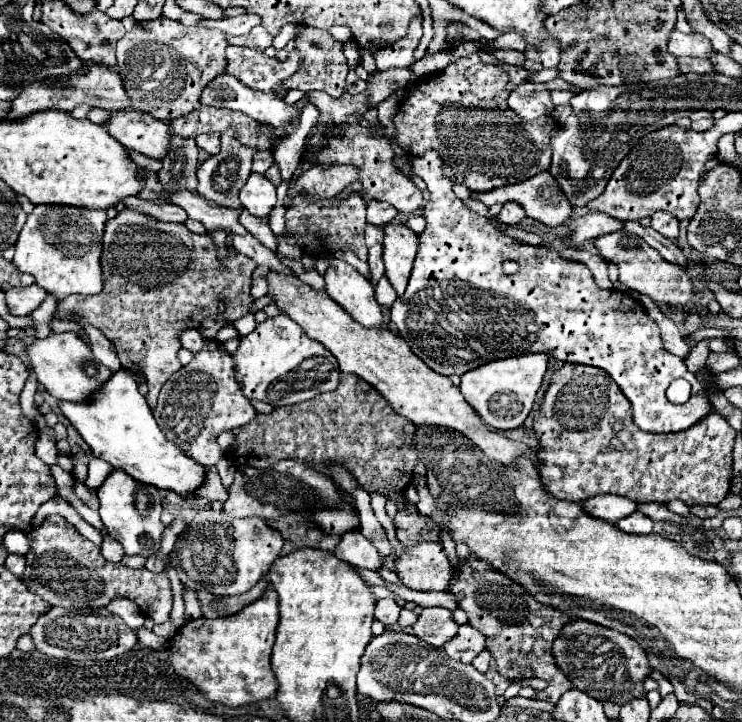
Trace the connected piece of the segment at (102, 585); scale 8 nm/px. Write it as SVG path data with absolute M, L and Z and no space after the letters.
M57 514L47 516L39 528L27 532L27 538L31 542L31 550L25 554L27 568L23 580L27 588L41 596L47 604L69 610L97 610L109 604L113 596L123 596L133 600L155 624L169 620L173 594L165 570L155 574L147 568L127 568L121 562L107 562L93 542L83 538L77 528L73 528L63 516Z

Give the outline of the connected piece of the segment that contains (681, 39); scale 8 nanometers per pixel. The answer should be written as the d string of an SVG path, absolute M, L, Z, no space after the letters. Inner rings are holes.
M675 30L669 38L669 48L667 48L673 56L699 56L699 58L707 58L713 56L715 48L713 44L709 44L707 36L701 36L697 32L693 34L683 34L679 30Z

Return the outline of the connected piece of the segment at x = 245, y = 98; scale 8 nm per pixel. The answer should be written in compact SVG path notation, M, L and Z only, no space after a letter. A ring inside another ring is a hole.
M221 74L215 80L211 80L203 94L201 94L201 104L205 106L215 106L215 108L229 108L229 110L239 110L247 116L251 116L253 120L259 122L267 122L273 128L283 128L285 134L293 134L297 130L299 124L299 102L295 104L287 104L283 98L275 96L275 94L265 94L265 92L257 92L251 88L245 88L235 76L229 74Z

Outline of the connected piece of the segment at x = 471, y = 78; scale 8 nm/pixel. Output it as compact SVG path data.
M475 52L473 56L449 64L443 72L419 78L415 84L409 86L407 98L393 118L397 130L395 142L407 154L421 156L421 152L437 148L437 152L441 152L441 160L445 160L445 176L449 176L453 184L463 184L473 192L487 192L505 184L517 184L535 176L537 172L547 170L551 164L549 138L557 130L553 120L525 122L507 106L509 92L513 92L513 88L517 88L521 82L527 82L533 76L533 72L529 72L523 66L517 68L511 64L497 64L491 60L491 52Z

